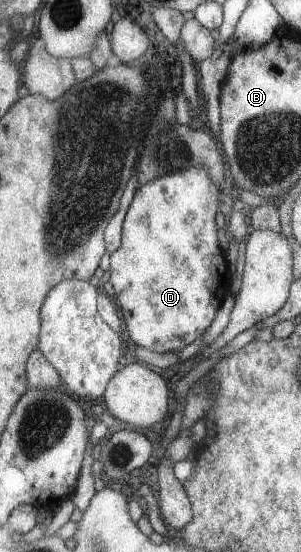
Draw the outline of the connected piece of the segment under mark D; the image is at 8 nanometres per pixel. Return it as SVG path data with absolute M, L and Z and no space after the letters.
M203 164L159 176L136 190L122 223L122 243L111 255L108 269L130 344L165 354L185 348L213 324L217 310L230 294L233 278L217 236L220 191Z

